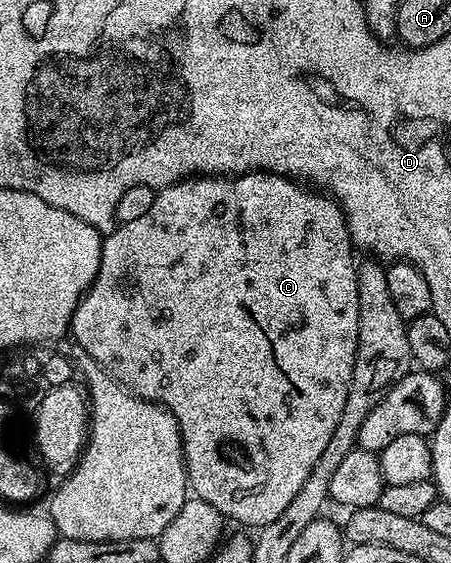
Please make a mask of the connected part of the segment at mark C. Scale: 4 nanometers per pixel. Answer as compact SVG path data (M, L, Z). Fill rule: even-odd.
M270 172L184 178L182 182L162 187L156 193L149 212L120 221L104 237L99 271L73 312L69 334L75 337L74 345L85 348L85 352L89 352L89 356L101 364L106 374L111 374L138 398L159 403L175 417L183 441L183 463L187 469L190 493L205 500L205 504L213 504L224 519L231 521L232 518L243 526L260 528L277 520L277 516L292 503L293 496L301 492L302 484L313 472L321 452L328 447L344 411L359 331L359 272L354 253L347 218L338 202L302 181ZM230 442L247 453L244 462L234 462L223 455L223 446Z

